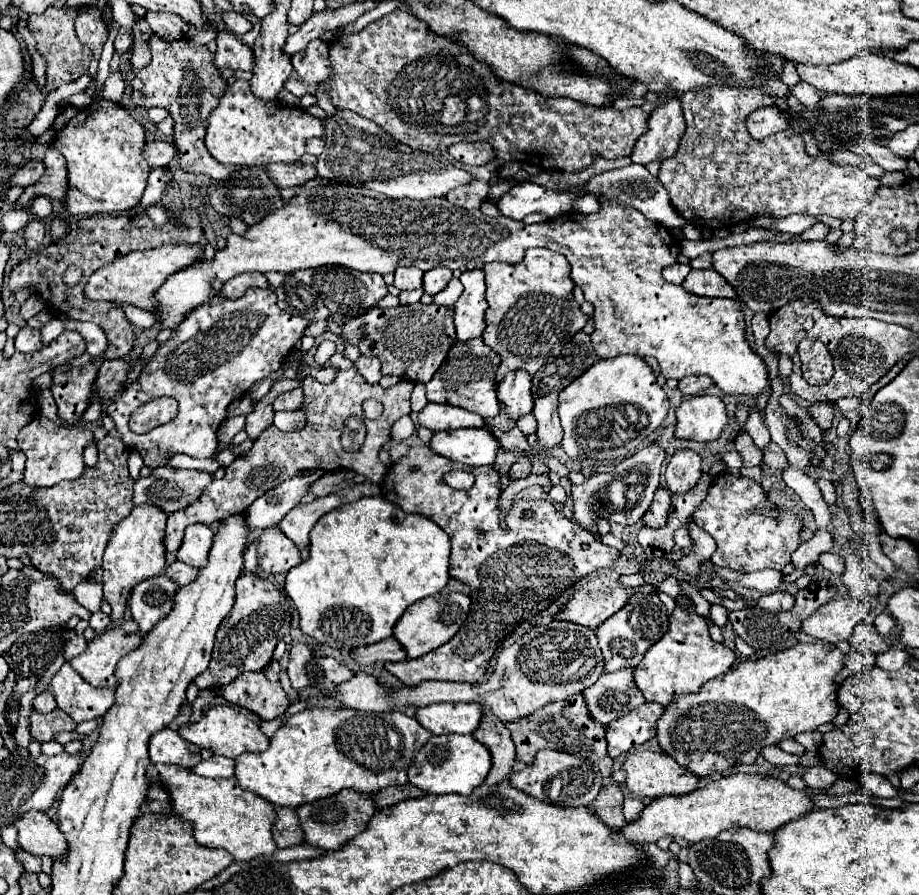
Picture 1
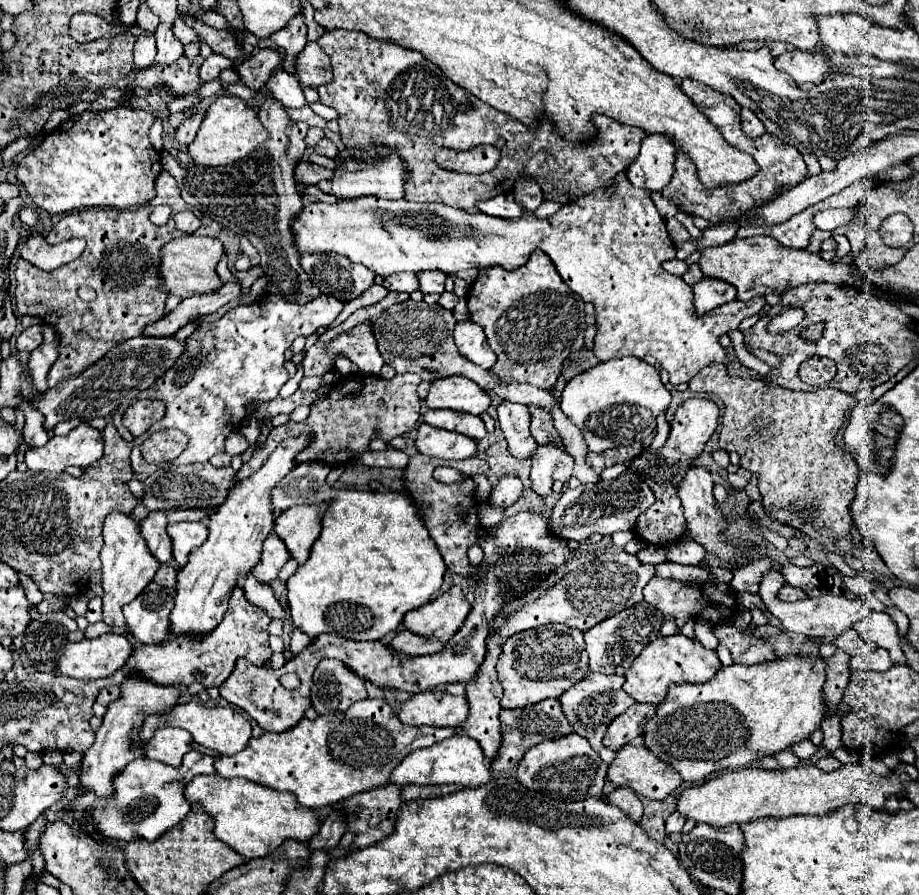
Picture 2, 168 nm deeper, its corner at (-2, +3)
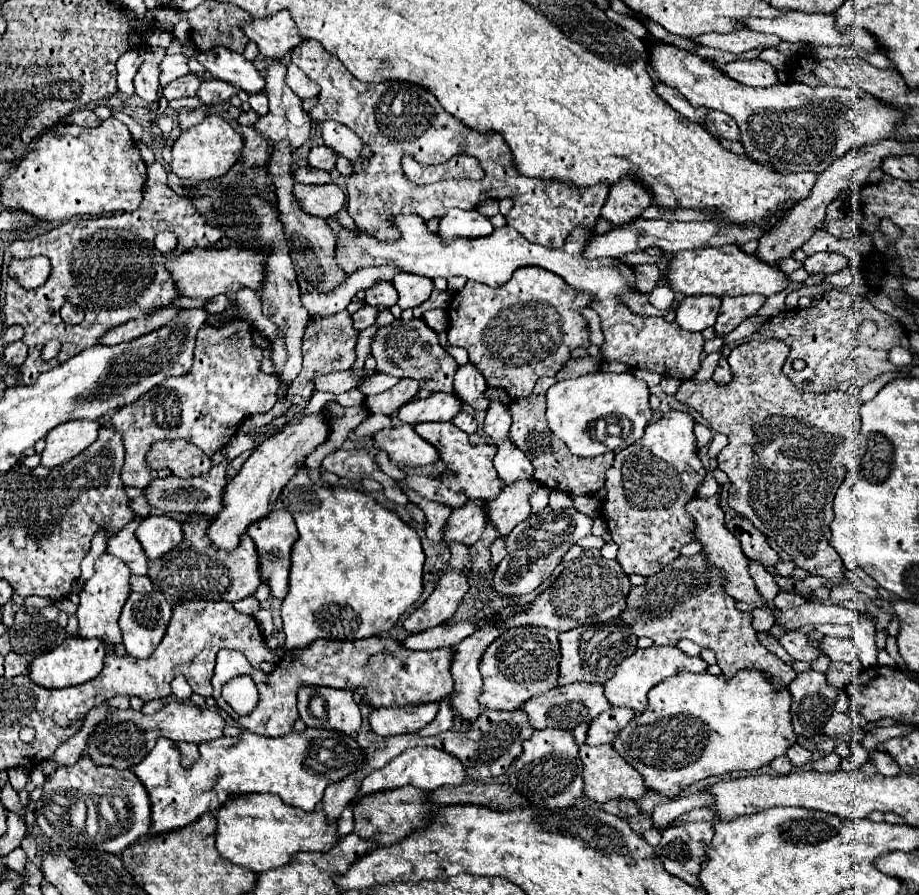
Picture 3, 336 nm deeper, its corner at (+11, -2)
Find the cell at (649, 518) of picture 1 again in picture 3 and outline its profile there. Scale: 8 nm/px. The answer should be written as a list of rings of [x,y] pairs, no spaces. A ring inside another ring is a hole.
[[[670,411],[656,423],[650,423],[640,441],[622,449],[614,457],[614,465],[606,473],[606,499],[602,501],[602,515],[610,523],[612,539],[620,547],[618,563],[626,575],[636,573],[642,577],[654,575],[654,571],[672,563],[680,549],[694,541],[694,519],[686,513],[686,503],[696,497],[698,487],[704,481],[704,467],[698,457],[694,419],[682,411]]]

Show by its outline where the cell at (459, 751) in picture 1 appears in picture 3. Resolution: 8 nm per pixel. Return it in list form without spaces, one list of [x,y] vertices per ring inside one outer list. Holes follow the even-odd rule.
[[[410,747],[410,749],[402,751],[398,757],[394,757],[386,767],[376,769],[370,775],[366,775],[362,779],[362,785],[360,785],[360,791],[358,791],[358,797],[354,803],[358,803],[362,797],[366,797],[370,793],[392,791],[392,789],[398,789],[404,785],[414,785],[424,791],[436,791],[446,785],[462,785],[464,781],[466,781],[464,767],[458,763],[458,759],[454,759],[452,755],[446,755],[446,751],[436,749],[436,747]]]

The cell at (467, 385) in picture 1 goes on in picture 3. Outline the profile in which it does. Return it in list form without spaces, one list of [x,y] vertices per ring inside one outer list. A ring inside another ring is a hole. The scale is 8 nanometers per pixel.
[[[434,393],[428,399],[412,399],[398,411],[398,419],[408,425],[426,421],[452,421],[462,403],[454,393]]]

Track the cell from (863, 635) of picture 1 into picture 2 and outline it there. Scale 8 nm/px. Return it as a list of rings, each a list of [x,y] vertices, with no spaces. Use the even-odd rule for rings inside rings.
[[[855,630],[843,632],[843,634],[835,640],[835,646],[843,648],[845,652],[849,652],[849,656],[865,656],[865,654],[869,654],[871,650],[877,648],[873,642],[865,642]]]

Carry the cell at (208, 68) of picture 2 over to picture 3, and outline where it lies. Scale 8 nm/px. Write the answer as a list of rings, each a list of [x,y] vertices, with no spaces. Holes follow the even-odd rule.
[[[188,73],[188,75],[178,77],[176,81],[168,83],[164,87],[164,95],[166,95],[168,101],[178,99],[178,97],[194,97],[196,91],[198,91],[198,87],[200,87],[200,83],[202,83],[202,79],[198,79],[196,75]]]

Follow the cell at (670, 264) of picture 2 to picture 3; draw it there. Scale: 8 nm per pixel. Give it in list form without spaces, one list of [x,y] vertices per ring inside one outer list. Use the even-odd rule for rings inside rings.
[[[636,265],[636,267],[634,267],[634,273],[636,273],[634,287],[636,287],[636,291],[640,291],[640,293],[650,293],[650,291],[654,289],[654,283],[656,283],[658,277],[662,275],[656,265]]]

